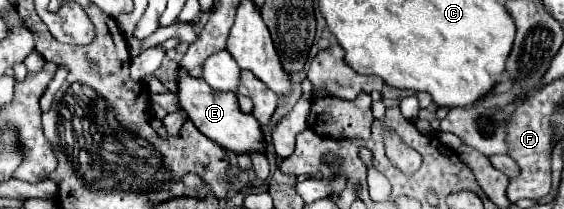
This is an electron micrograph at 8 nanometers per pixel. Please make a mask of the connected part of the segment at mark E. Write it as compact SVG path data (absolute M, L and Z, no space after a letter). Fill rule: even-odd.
M181 71L179 73L179 103L187 111L193 125L205 137L215 141L219 147L233 153L247 153L247 155L265 153L265 139L261 133L261 125L253 115L239 111L237 95L213 91L203 79L195 79L191 75L185 75L185 71Z

